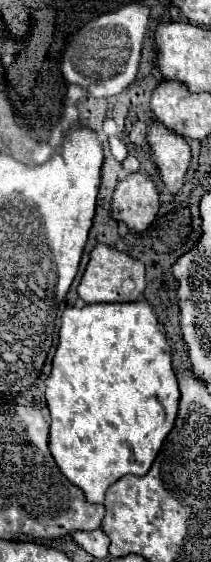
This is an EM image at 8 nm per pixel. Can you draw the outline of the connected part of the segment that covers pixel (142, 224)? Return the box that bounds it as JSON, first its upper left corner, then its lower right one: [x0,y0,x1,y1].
[112,172,160,232]

